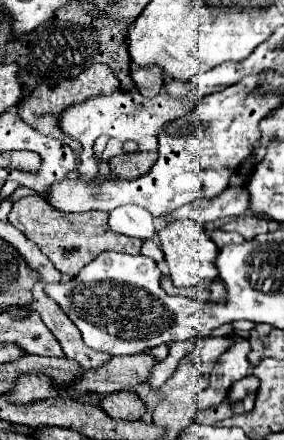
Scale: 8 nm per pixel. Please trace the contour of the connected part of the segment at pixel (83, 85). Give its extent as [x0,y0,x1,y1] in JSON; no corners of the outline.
[19,65,119,159]

